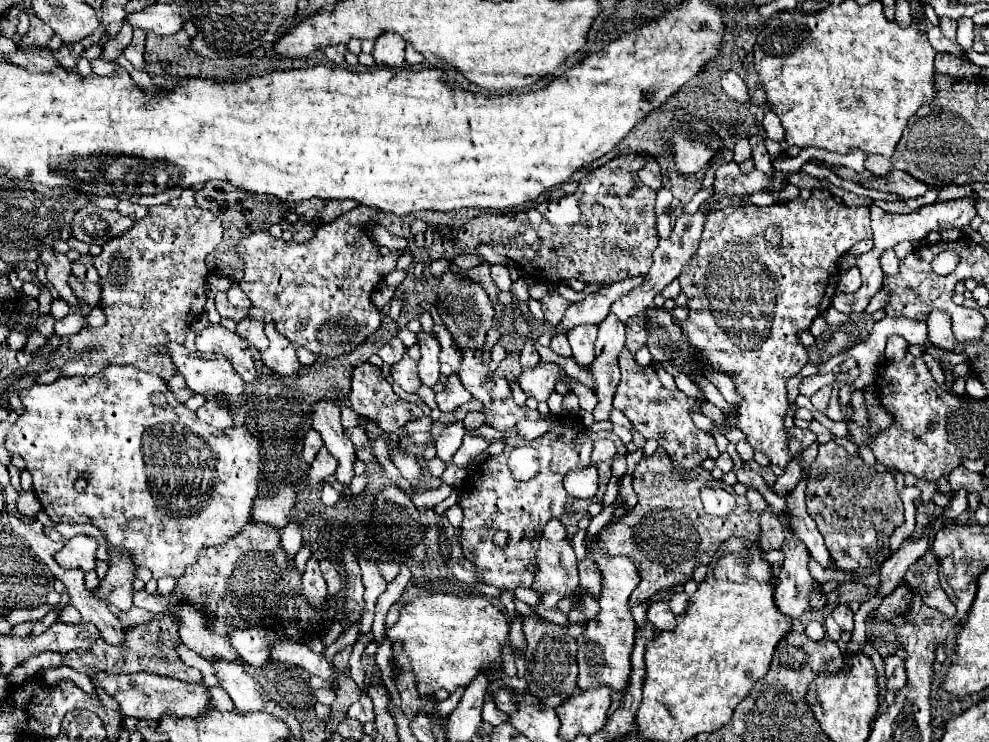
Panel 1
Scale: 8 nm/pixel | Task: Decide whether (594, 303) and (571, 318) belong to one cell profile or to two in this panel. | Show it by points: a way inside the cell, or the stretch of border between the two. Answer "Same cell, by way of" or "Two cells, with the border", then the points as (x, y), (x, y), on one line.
Same cell, by way of (585, 313)

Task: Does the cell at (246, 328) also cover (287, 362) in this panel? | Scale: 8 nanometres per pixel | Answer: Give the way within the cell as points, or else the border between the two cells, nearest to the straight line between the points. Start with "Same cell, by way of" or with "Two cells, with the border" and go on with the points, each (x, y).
Two cells, with the border (259, 355), (262, 352), (264, 352), (264, 350), (266, 350), (266, 348), (268, 348), (269, 346), (269, 340), (264, 330), (264, 321)

